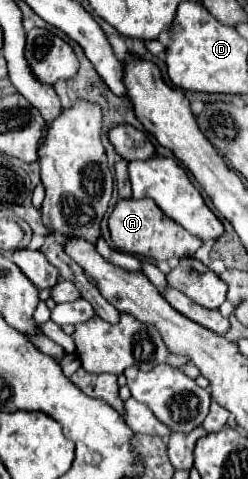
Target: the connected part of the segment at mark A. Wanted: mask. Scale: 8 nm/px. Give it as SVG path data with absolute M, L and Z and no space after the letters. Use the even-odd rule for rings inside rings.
M120 199L108 219L108 227L116 249L136 257L142 255L144 259L152 259L152 261L192 257L196 249L202 245L198 237L188 233L182 225L178 225L170 217L166 217L152 199L140 199L140 201Z

